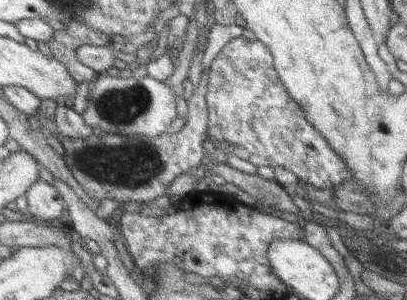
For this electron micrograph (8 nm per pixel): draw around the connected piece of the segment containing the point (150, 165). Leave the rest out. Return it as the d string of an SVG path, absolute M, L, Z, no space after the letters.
M201 74L200 82L198 82L198 85L193 90L193 94L185 100L188 106L185 118L186 123L178 133L167 132L160 134L160 136L154 136L154 138L138 136L136 134L120 136L120 134L104 133L101 133L100 136L91 133L86 138L74 138L74 140L62 137L59 140L63 148L61 159L64 161L66 168L69 169L72 179L85 192L86 197L92 199L92 201L111 199L120 205L126 202L136 202L139 204L154 203L159 196L164 195L164 190L168 188L176 176L202 166L206 157L202 148L202 142L207 132L207 110L206 102L204 102L206 87L208 87L208 82L206 81L208 81L207 74Z

